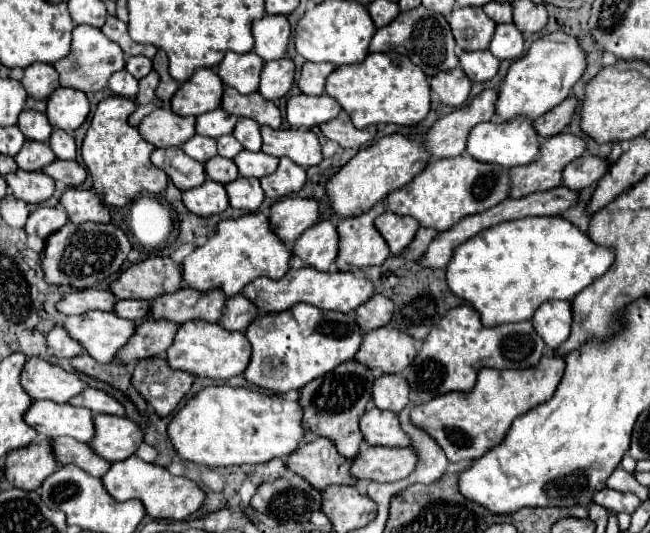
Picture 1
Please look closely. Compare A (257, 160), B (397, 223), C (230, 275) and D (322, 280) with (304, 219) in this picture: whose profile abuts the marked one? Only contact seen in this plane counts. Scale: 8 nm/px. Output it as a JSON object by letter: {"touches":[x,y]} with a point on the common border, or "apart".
{"A":"apart","B":"apart","C":{"touches":[274,230]},"D":"apart"}

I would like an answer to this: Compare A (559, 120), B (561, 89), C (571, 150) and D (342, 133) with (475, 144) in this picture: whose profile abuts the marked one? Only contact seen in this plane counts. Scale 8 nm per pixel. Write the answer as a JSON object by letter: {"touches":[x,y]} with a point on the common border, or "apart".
{"A":{"touches":[534,130]},"B":{"touches":[515,116]},"C":{"touches":[532,160]},"D":"apart"}

